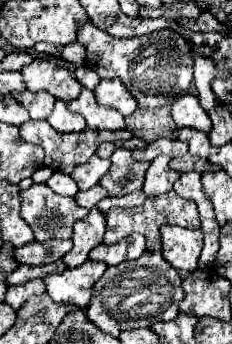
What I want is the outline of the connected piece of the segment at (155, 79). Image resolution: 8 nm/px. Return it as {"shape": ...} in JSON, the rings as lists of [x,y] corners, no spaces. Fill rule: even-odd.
{"shape":[[[88,21],[78,33],[78,43],[86,47],[86,67],[96,71],[102,79],[118,77],[130,89],[130,93],[138,99],[140,107],[166,105],[176,97],[180,97],[180,93],[186,93],[188,85],[192,83],[192,53],[186,41],[182,39],[182,35],[176,33],[174,29],[162,29],[142,37],[118,39],[100,31],[96,25]],[[140,61],[160,61],[160,63],[152,69],[146,69],[144,79],[138,79],[134,73],[134,67]]]}

